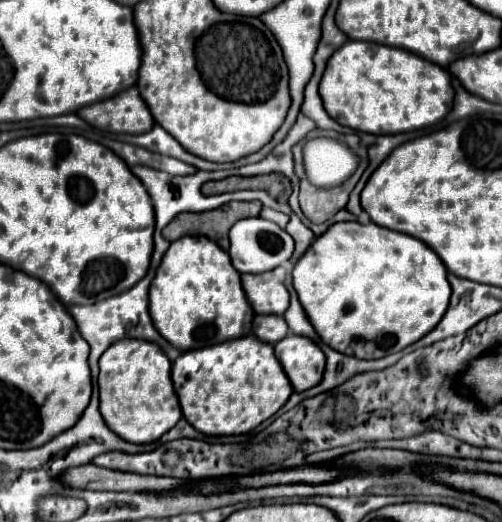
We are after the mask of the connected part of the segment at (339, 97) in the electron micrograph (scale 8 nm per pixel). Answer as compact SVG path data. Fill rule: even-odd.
M345 42L327 62L319 84L327 114L341 126L369 134L399 134L431 126L453 108L449 72L409 50L377 42Z

